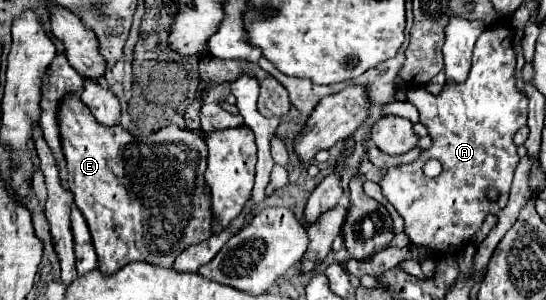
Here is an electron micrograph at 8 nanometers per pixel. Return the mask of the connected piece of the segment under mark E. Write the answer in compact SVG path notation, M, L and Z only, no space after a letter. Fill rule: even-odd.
M72 94L72 96L66 96L60 104L60 112L58 112L58 122L60 122L60 134L62 134L62 150L64 150L64 156L66 156L66 166L68 166L68 188L70 192L74 194L74 204L78 206L78 210L82 212L82 216L86 218L86 224L90 228L90 234L92 234L92 244L96 248L96 254L98 254L98 270L102 274L114 274L118 272L120 268L124 268L126 264L130 262L136 262L136 260L142 260L142 262L148 262L148 264L154 264L154 266L162 266L162 268L172 268L176 256L186 250L188 246L192 244L198 244L202 240L208 240L212 236L210 232L210 220L212 220L212 214L210 214L210 194L206 192L206 182L204 182L204 172L206 172L206 156L208 156L208 148L206 148L206 142L196 136L194 132L190 130L182 130L178 126L166 126L162 130L156 132L156 136L152 138L140 138L140 136L132 136L128 130L124 130L120 124L116 124L114 128L106 128L104 124L98 124L92 116L92 112L82 104L80 96L78 94ZM146 238L152 238L152 244L146 244Z

